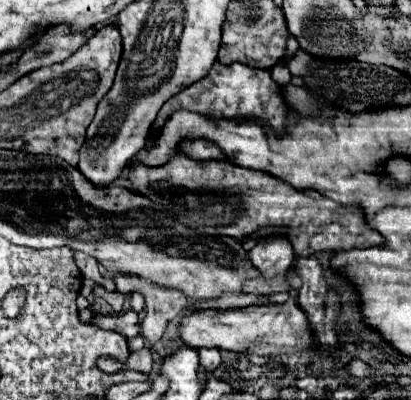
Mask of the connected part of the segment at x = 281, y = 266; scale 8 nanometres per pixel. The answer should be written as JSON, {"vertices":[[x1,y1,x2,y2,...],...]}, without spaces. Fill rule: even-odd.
{"vertices":[[272,237,260,241,254,249,248,251,248,257,252,265,258,269,260,279,248,279,244,283,242,293,254,293,254,295,272,295,280,291,288,291,288,283,284,281,286,271,292,265,294,251,288,239]]}

